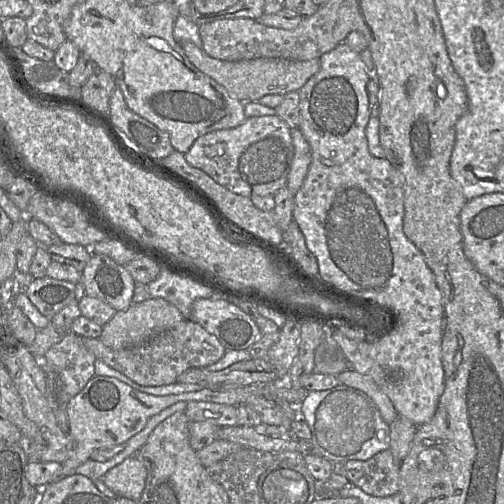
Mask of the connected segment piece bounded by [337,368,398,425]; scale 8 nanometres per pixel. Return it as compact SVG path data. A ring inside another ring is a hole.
M351 368L339 373L337 379L341 384L364 392L377 406L383 420L390 425L397 417L390 398L378 387L374 380Z

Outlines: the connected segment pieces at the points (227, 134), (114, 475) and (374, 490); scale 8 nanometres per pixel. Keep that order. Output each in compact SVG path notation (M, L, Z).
M276 114L250 117L235 128L199 136L184 156L191 166L203 170L236 194L249 198L274 196L287 185L292 165L294 146L291 128Z
M131 456L108 470L101 478L117 496L138 501L145 488L147 470L136 457Z
M390 449L368 460L349 460L344 469L349 483L367 494L387 497L399 493L400 464Z

